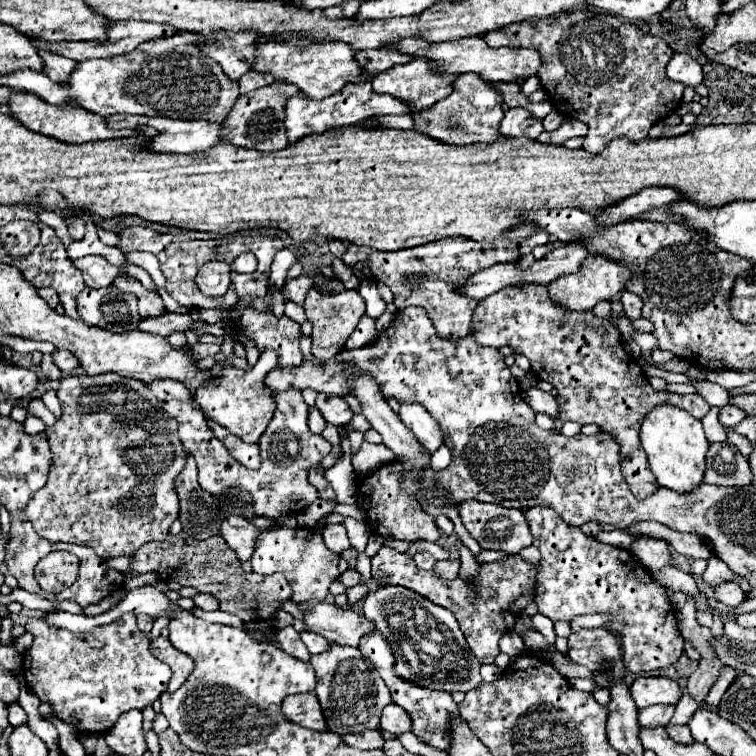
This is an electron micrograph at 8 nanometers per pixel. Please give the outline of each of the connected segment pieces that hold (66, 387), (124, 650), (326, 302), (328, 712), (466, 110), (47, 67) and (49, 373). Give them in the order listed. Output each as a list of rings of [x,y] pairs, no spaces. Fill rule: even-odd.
[[[116,374],[66,376],[58,388],[58,400],[62,404],[62,416],[56,418],[54,426],[44,428],[52,452],[48,482],[24,508],[24,514],[30,518],[36,532],[52,542],[90,546],[104,560],[134,554],[144,542],[164,540],[170,524],[178,518],[174,476],[184,466],[186,452],[176,436],[176,420],[158,406],[158,400],[142,382]],[[124,484],[148,484],[148,494],[114,498],[114,494],[122,494]]]
[[[124,614],[120,620],[108,626],[98,626],[92,632],[84,634],[52,628],[46,624],[43,617],[31,618],[25,629],[34,636],[34,644],[24,652],[24,664],[22,664],[28,688],[42,702],[52,702],[60,720],[76,726],[82,734],[106,732],[128,708],[142,710],[144,706],[152,704],[166,690],[168,680],[172,676],[170,668],[156,656],[152,656],[150,640],[144,632],[138,630],[136,616],[132,614]]]
[[[312,287],[306,294],[304,310],[306,310],[306,318],[314,324],[312,354],[318,360],[330,360],[332,356],[336,356],[336,352],[342,350],[346,338],[352,334],[352,330],[356,328],[360,316],[364,314],[366,304],[364,304],[364,298],[356,290],[346,290],[342,294],[328,296],[328,294],[322,294],[322,292],[318,292],[316,288]]]
[[[334,644],[328,652],[312,656],[310,664],[316,672],[316,696],[330,732],[344,736],[348,732],[362,732],[364,728],[378,728],[380,712],[392,700],[388,686],[372,668],[372,662],[364,660],[358,648]]]
[[[468,72],[460,74],[454,82],[454,90],[448,98],[438,100],[434,106],[424,108],[422,112],[414,114],[416,130],[442,140],[446,144],[474,144],[474,142],[492,142],[500,134],[496,134],[496,122],[500,122],[502,112],[502,96],[500,92],[478,74]]]
[[[38,50],[38,52],[40,52],[40,56],[44,56],[44,72],[46,72],[46,76],[50,80],[54,80],[54,82],[66,82],[70,78],[70,74],[78,66],[76,60],[70,60],[70,58],[64,58],[64,56],[46,52],[46,50]]]
[[[44,354],[44,356],[42,356],[42,364],[40,364],[40,368],[42,368],[42,374],[44,374],[48,380],[60,380],[60,378],[62,378],[60,368],[52,362],[50,354]]]

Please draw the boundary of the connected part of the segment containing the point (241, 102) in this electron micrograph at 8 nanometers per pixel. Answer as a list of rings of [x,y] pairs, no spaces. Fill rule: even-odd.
[[[274,80],[272,84],[266,84],[258,90],[252,90],[248,94],[242,94],[232,112],[228,114],[228,142],[234,146],[246,146],[246,148],[256,148],[262,152],[274,152],[280,148],[288,146],[286,138],[286,128],[284,128],[284,116],[286,116],[286,100],[298,92],[296,84],[284,82],[284,80]]]

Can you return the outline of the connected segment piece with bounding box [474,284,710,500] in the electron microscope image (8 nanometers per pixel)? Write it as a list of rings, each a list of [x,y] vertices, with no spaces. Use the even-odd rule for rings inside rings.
[[[546,284],[506,286],[484,298],[474,316],[474,338],[484,346],[500,348],[506,344],[512,346],[514,352],[524,354],[532,364],[532,372],[538,378],[552,382],[558,390],[562,422],[574,420],[580,424],[596,424],[600,430],[614,434],[620,444],[622,474],[638,500],[650,496],[658,488],[638,438],[644,410],[660,402],[670,402],[698,420],[710,410],[700,394],[680,396],[654,390],[636,358],[624,350],[622,336],[614,324],[596,318],[592,312],[570,312],[568,308],[562,308],[550,298]]]

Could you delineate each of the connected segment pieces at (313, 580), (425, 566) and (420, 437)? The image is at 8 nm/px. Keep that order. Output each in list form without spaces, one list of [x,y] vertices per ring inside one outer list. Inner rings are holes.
[[[274,528],[262,532],[258,538],[258,546],[252,554],[252,570],[258,574],[274,574],[282,572],[292,588],[294,602],[310,602],[324,600],[328,594],[328,586],[340,576],[338,572],[340,556],[330,552],[322,540],[322,536],[314,530],[304,528]],[[314,538],[314,540],[312,540]]]
[[[418,552],[418,554],[416,554],[413,559],[420,569],[426,571],[432,570],[434,564],[436,563],[435,558],[428,554],[428,552]]]
[[[418,402],[400,404],[398,416],[400,416],[400,420],[414,432],[416,440],[418,440],[428,452],[434,452],[434,450],[442,444],[440,426],[436,424],[436,420],[432,420],[432,416],[426,412],[426,408],[420,406]]]

